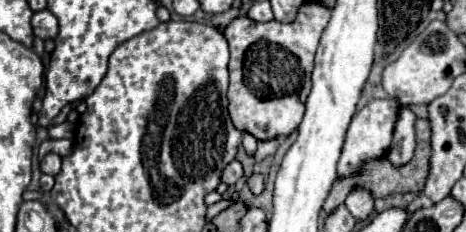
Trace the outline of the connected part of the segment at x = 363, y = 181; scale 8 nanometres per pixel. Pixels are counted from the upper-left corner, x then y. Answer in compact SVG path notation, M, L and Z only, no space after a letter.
M418 119L414 129L416 129L416 151L414 151L414 157L408 165L394 167L392 163L388 163L388 159L374 159L374 161L364 163L360 175L352 175L348 179L342 179L342 181L334 183L330 195L324 203L324 211L328 215L332 211L336 211L336 207L340 207L344 203L344 199L348 197L350 189L356 189L356 187L368 189L374 197L386 197L390 193L408 193L408 191L418 191L420 193L424 189L426 177L428 177L428 161L430 161L430 123L428 123L428 119Z

